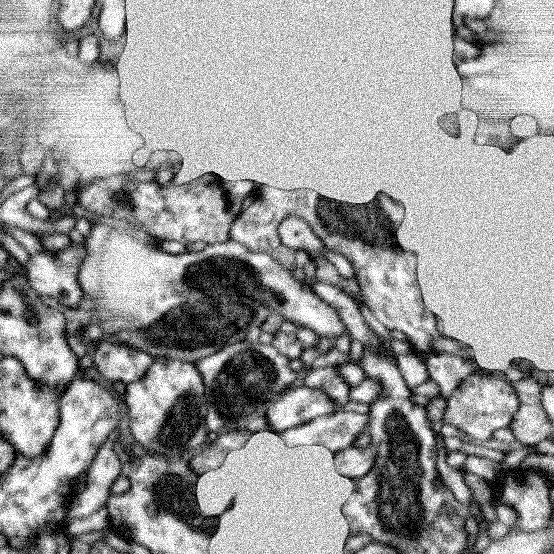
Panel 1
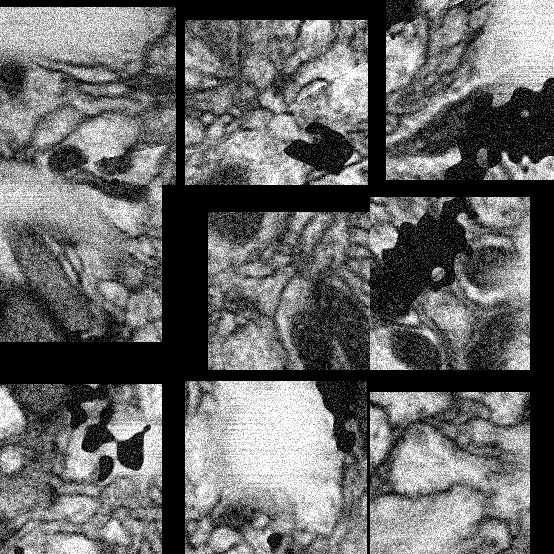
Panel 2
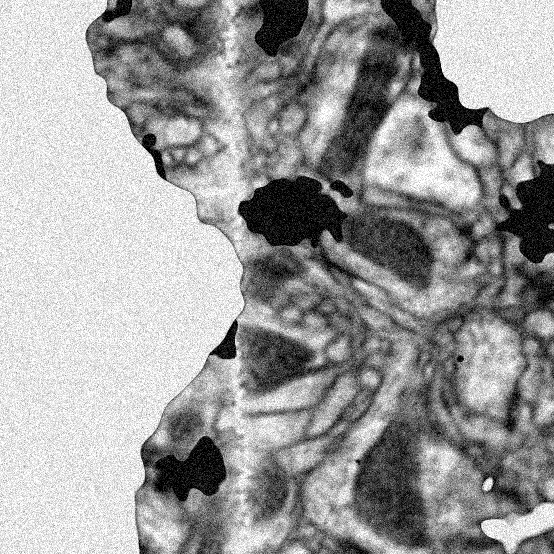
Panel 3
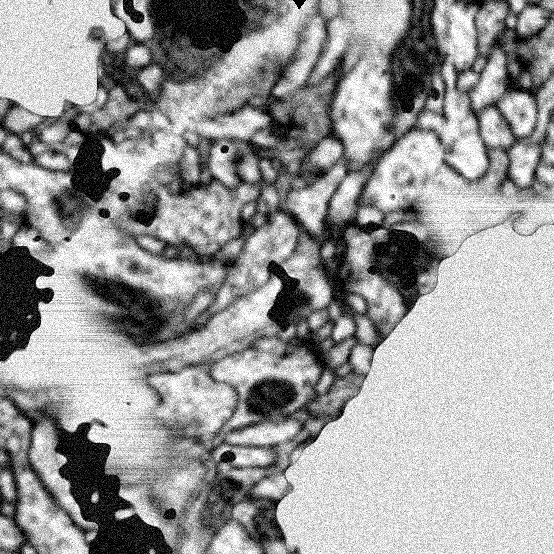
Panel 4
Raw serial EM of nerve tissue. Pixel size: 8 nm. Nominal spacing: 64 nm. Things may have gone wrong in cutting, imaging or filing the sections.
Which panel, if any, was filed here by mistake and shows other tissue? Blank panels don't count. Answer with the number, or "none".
none

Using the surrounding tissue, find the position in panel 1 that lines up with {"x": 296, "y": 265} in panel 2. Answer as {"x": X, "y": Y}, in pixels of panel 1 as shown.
{"x": 290, "y": 270}

